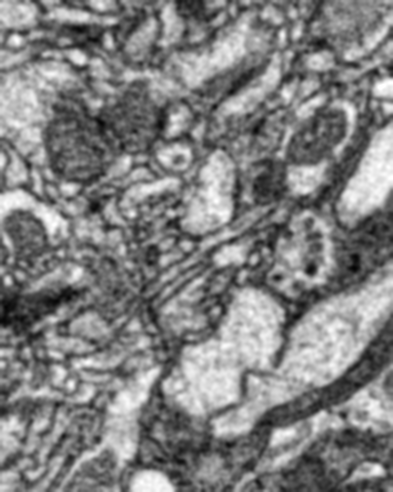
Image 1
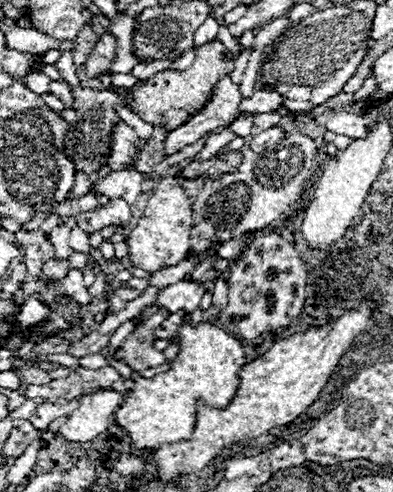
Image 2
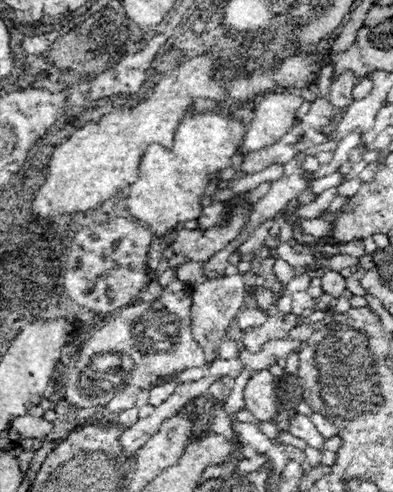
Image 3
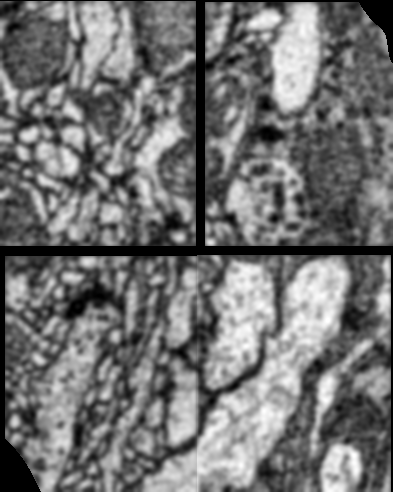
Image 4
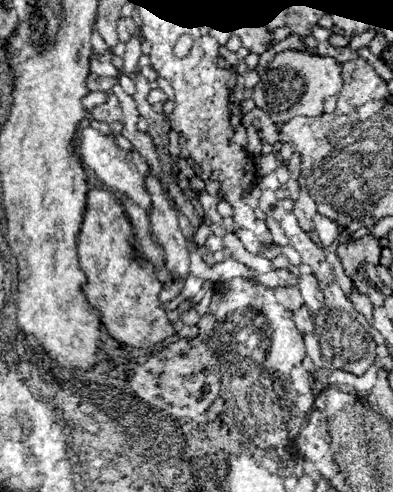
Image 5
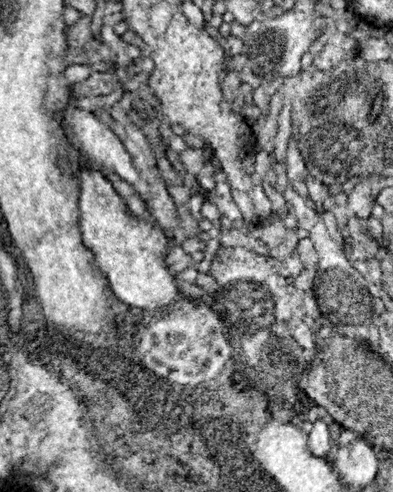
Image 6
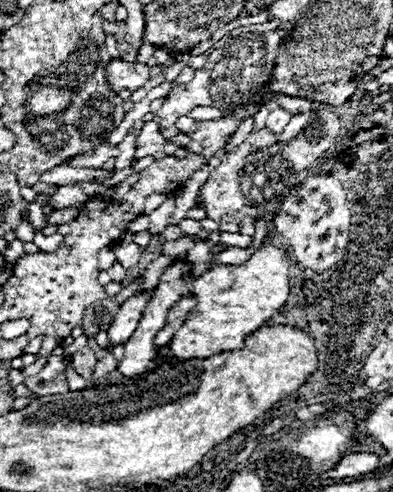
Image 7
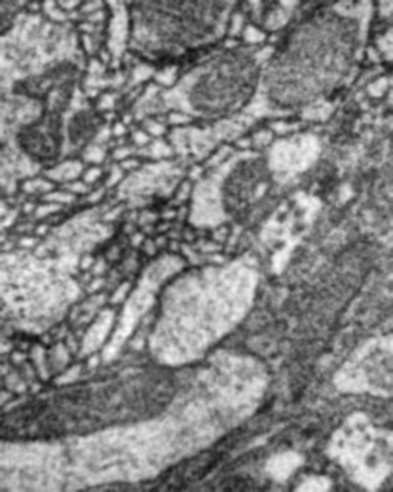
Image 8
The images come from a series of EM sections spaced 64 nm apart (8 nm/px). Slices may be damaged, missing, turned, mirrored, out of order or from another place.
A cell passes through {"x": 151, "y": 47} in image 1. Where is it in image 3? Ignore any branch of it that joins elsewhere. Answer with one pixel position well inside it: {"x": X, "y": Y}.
{"x": 286, "y": 491}

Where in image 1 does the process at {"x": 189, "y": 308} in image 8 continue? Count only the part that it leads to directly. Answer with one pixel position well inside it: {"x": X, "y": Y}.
{"x": 253, "y": 333}

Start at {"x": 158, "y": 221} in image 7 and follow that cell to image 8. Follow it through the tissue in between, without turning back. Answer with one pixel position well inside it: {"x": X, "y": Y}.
{"x": 148, "y": 216}

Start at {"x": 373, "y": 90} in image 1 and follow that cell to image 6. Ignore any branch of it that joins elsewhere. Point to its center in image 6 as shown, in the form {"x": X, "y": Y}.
{"x": 318, "y": 444}

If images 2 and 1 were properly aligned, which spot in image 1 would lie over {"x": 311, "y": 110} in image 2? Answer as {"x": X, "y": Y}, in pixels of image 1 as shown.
{"x": 353, "y": 73}

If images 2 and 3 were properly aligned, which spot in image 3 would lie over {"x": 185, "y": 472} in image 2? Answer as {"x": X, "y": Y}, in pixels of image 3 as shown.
{"x": 178, "y": 73}

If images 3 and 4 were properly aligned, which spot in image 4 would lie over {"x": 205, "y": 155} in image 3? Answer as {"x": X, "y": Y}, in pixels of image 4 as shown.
{"x": 230, "y": 351}

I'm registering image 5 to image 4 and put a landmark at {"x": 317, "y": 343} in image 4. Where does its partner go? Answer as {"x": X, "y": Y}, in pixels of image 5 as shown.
{"x": 29, "y": 299}

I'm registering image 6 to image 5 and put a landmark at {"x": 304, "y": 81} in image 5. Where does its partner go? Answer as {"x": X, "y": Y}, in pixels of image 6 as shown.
{"x": 281, "y": 41}

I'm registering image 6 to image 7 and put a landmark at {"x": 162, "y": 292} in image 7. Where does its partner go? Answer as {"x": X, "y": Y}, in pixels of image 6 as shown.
{"x": 150, "y": 186}

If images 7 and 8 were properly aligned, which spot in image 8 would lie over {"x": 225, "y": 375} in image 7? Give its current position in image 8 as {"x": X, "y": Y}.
{"x": 192, "y": 393}

